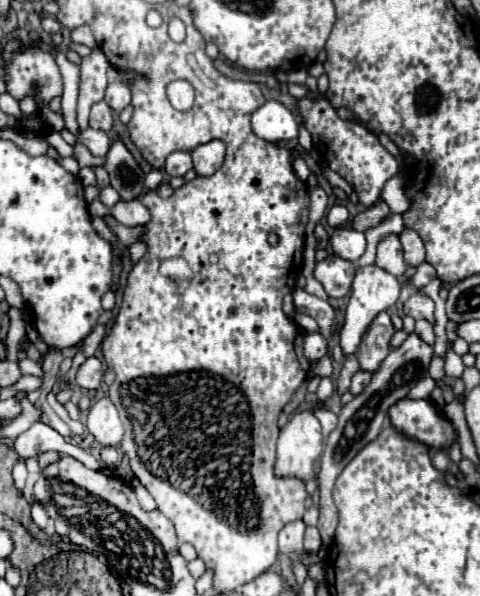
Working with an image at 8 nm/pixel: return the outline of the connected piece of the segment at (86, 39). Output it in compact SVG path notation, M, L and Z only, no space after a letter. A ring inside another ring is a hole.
M79 26L71 32L71 40L77 42L77 44L85 44L85 46L95 46L95 40L93 40L93 34L91 34L91 28L89 26Z

